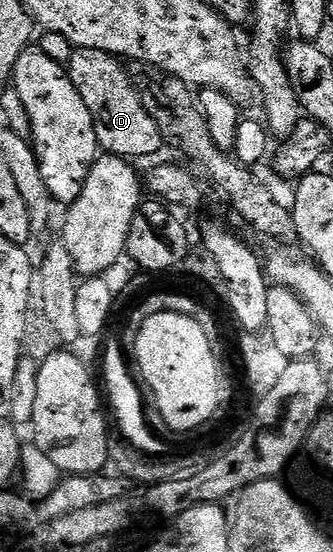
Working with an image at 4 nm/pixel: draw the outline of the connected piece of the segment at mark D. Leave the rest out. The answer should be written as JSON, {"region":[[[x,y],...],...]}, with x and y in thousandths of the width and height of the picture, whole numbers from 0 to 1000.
{"region":[[[225,87],[204,130],[240,179],[252,179],[282,212],[297,264],[345,284],[450,284],[474,268],[489,268],[486,241],[456,207],[438,199],[438,185],[414,170],[411,152],[366,118],[375,116],[333,96]]]}

